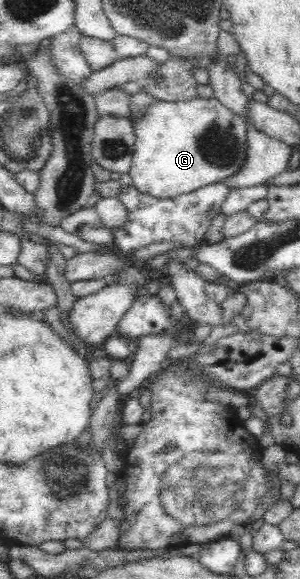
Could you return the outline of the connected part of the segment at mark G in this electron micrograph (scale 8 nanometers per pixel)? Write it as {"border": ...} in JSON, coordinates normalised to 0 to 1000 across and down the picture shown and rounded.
{"border":[[[703,169],[510,176],[427,200],[450,231],[430,304],[463,332],[583,342],[783,301],[823,273],[817,206]]]}

